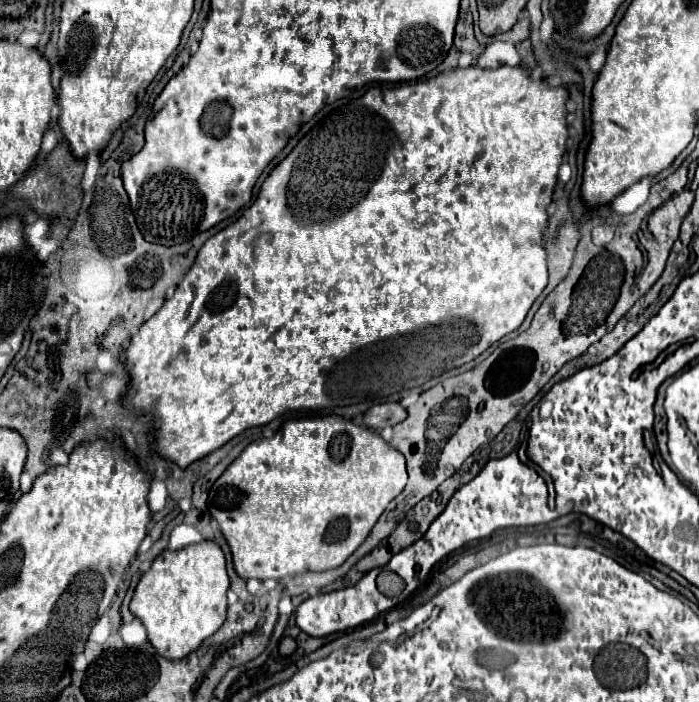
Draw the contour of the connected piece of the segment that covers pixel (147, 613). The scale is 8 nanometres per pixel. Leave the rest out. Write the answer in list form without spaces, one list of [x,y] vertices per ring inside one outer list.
[[[200,541],[178,551],[162,551],[142,575],[130,611],[142,619],[148,641],[168,659],[182,659],[196,651],[200,643],[216,633],[226,619],[230,579],[226,573],[226,557],[216,541]]]

